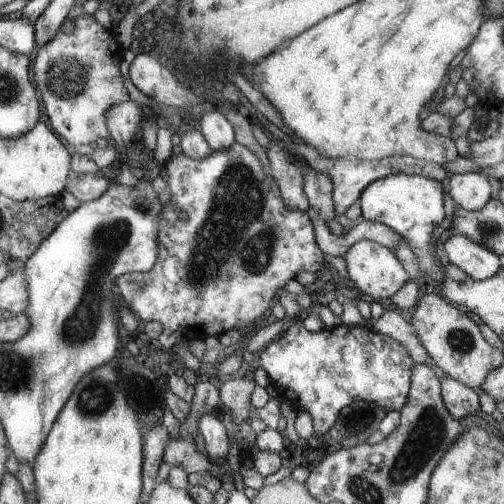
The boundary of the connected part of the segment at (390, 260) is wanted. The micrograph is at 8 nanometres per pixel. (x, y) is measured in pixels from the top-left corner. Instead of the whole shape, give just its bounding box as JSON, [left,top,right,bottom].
[343,240,410,300]

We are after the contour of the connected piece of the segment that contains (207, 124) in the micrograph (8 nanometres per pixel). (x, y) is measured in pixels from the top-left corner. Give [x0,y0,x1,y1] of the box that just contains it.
[200,110,235,151]

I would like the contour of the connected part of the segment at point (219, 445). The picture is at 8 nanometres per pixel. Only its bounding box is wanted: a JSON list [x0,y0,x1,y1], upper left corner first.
[198,412,230,463]

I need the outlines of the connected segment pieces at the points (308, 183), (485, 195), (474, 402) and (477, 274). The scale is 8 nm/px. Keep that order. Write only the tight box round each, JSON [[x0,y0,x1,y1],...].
[[304,167,336,224],[447,172,492,211],[441,373,480,420],[444,234,500,282]]

